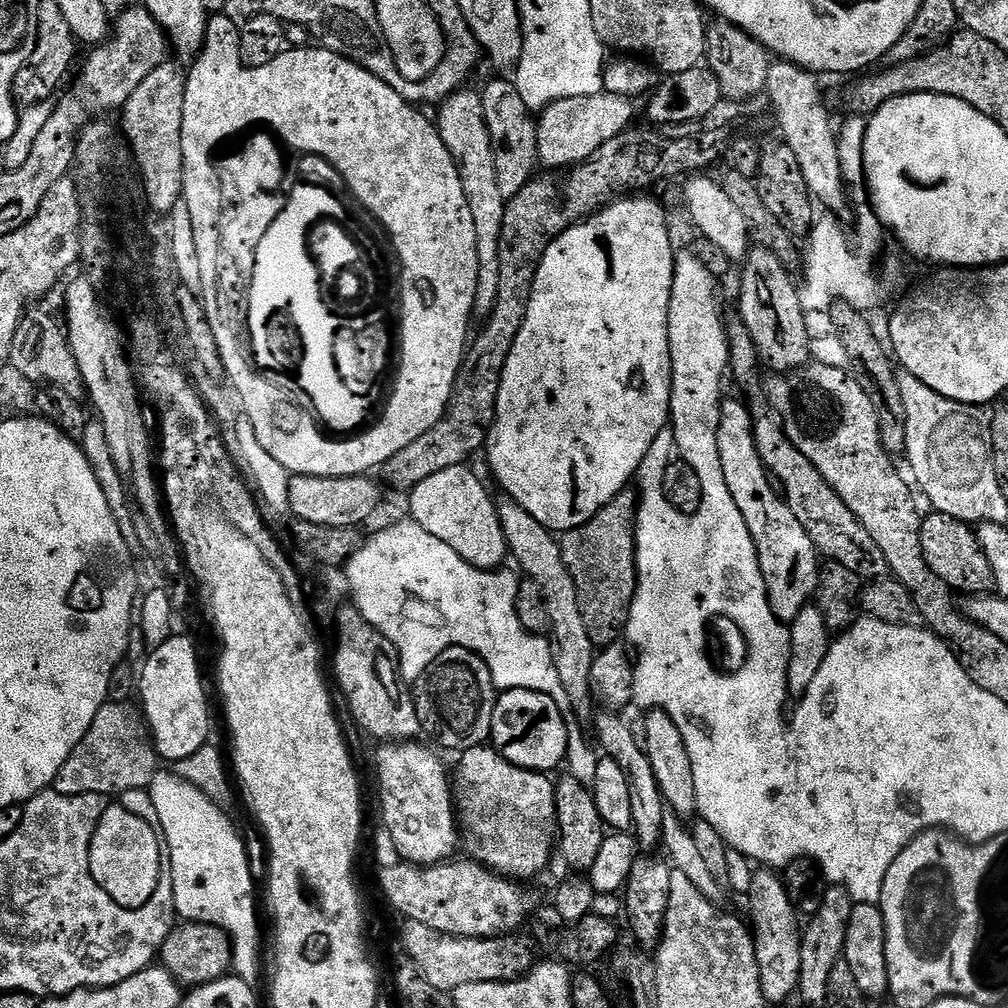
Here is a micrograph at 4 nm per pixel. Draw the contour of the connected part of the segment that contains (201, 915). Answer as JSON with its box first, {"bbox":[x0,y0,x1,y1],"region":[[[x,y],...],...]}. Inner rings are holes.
{"bbox":[148,770,260,985],"region":[[[172,770],[157,771],[156,777],[148,785],[148,797],[154,802],[154,811],[158,814],[158,822],[162,822],[162,834],[166,834],[166,842],[170,850],[170,862],[172,863],[172,885],[174,886],[174,906],[176,915],[181,921],[194,924],[213,924],[227,932],[228,937],[232,939],[232,972],[244,980],[247,984],[255,985],[256,979],[260,976],[260,920],[256,917],[256,900],[252,897],[252,868],[248,865],[248,852],[244,849],[244,840],[236,833],[236,828],[232,825],[232,820],[223,812],[221,805],[212,800],[196,785],[178,777]]]}

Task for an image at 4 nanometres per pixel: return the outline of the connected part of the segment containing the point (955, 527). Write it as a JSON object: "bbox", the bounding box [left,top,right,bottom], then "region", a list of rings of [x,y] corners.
{"bbox":[920,510,994,596],"region":[[[935,510],[929,511],[929,513],[929,516],[925,515],[920,522],[920,541],[922,542],[922,554],[926,558],[926,566],[930,566],[930,570],[934,570],[934,574],[938,574],[938,578],[942,578],[944,585],[953,593],[964,592],[963,594],[968,596],[991,593],[994,588],[994,581],[990,562],[978,542],[973,525],[966,524],[963,520],[954,518],[950,514],[942,514]]]}

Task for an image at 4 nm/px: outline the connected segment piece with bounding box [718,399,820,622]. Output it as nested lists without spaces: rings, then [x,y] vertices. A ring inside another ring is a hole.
[[[725,399],[720,405],[720,425],[718,426],[718,458],[722,458],[722,474],[726,477],[726,487],[729,488],[730,494],[734,494],[734,502],[738,502],[738,510],[742,510],[742,518],[746,518],[746,526],[752,535],[752,541],[756,547],[758,554],[758,562],[762,570],[762,578],[764,579],[764,589],[768,591],[768,601],[770,602],[770,610],[774,610],[774,614],[785,622],[790,622],[794,618],[798,618],[798,614],[802,614],[804,608],[809,607],[810,601],[816,595],[816,583],[820,577],[818,567],[818,553],[814,545],[810,542],[810,534],[806,534],[806,530],[802,530],[801,524],[798,523],[798,518],[794,518],[794,514],[790,510],[790,506],[784,500],[783,495],[774,487],[773,481],[770,479],[768,471],[764,468],[762,458],[756,449],[754,442],[754,434],[752,433],[752,414],[747,403],[739,404],[736,400]]]

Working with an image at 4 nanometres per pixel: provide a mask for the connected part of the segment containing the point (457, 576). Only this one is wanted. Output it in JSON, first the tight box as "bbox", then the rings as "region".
{"bbox":[346,518,550,692],"region":[[[405,518],[405,520],[398,521],[397,524],[390,525],[389,528],[382,529],[381,532],[374,533],[369,540],[367,537],[361,543],[360,549],[349,558],[346,565],[346,588],[349,593],[352,591],[351,603],[362,614],[362,618],[366,618],[366,622],[370,622],[370,626],[377,628],[396,647],[396,654],[400,658],[400,674],[405,681],[416,681],[428,669],[430,662],[434,662],[438,658],[438,654],[442,654],[446,648],[455,646],[470,650],[484,659],[497,689],[506,692],[510,690],[548,692],[550,688],[548,686],[548,676],[550,680],[549,641],[544,636],[535,636],[533,632],[527,632],[522,626],[522,622],[518,622],[518,614],[516,613],[518,580],[517,577],[514,578],[510,573],[504,571],[476,568],[470,562],[463,560],[454,550],[450,550],[450,546],[446,546],[446,542],[438,542],[438,538],[434,538],[434,534],[430,534],[427,530],[422,530],[422,526],[418,526],[415,520]]]}

